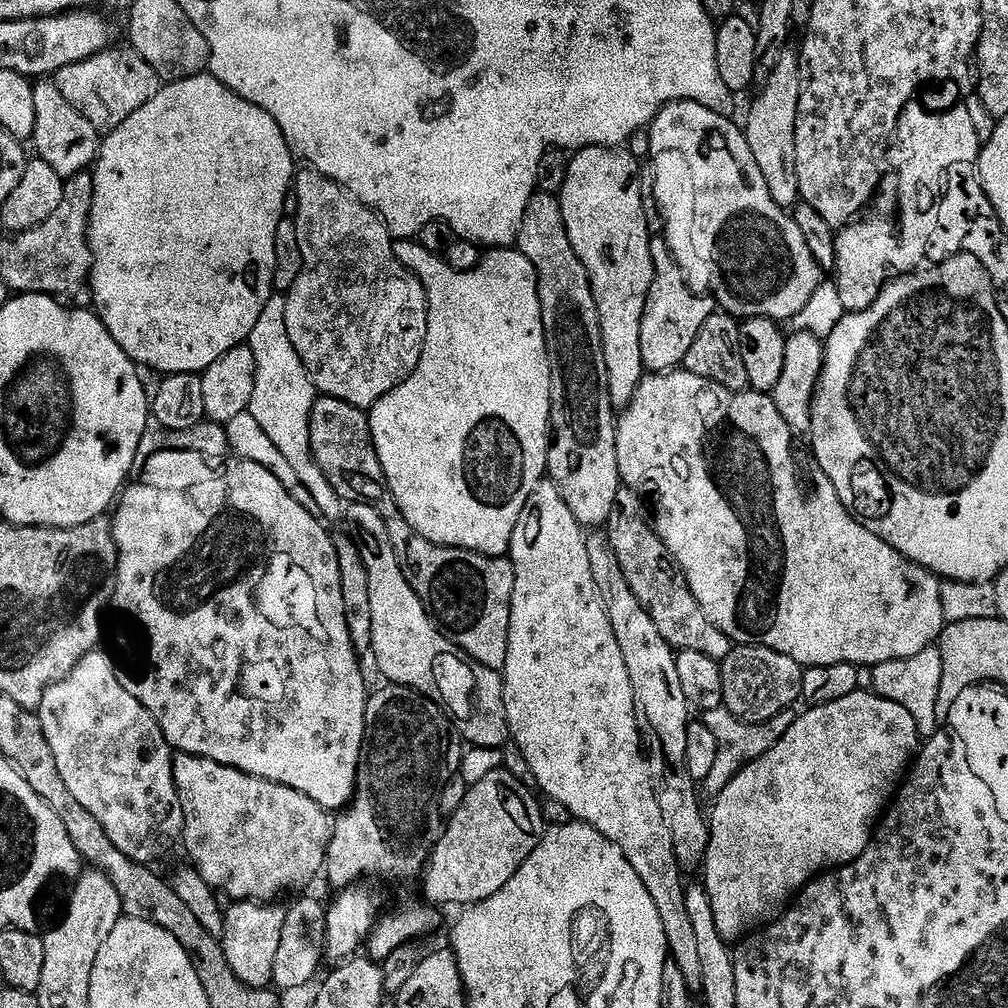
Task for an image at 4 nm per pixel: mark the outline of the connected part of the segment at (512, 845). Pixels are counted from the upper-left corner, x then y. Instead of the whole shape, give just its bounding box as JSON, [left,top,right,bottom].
[422,767,545,906]

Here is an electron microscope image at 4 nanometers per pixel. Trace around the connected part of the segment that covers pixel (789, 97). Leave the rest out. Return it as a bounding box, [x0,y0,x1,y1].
[743,50,800,209]

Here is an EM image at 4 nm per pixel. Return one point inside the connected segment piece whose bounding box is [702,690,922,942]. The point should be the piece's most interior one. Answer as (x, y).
(809, 805)

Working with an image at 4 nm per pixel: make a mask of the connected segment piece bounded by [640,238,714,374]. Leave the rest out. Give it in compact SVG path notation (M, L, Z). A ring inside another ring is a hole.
M653 239L650 246L654 278L648 301L642 314L642 362L649 373L671 372L679 369L686 358L686 350L694 346L702 322L710 318L714 311L711 299L696 296L684 284L681 270L676 265L672 252L668 249L667 239Z

